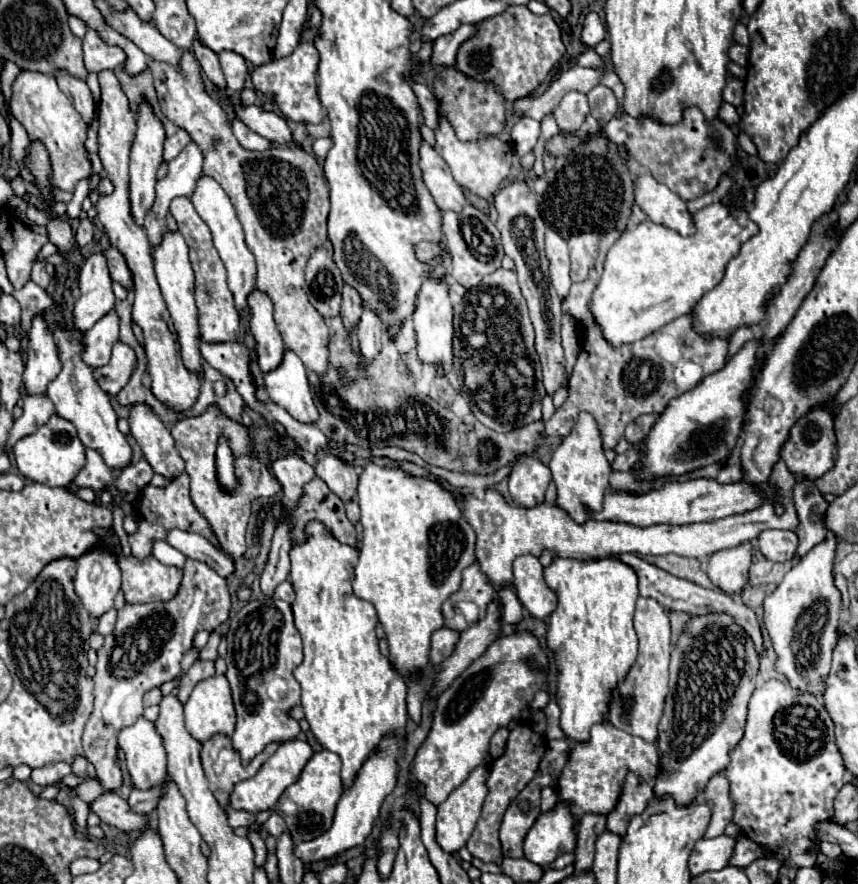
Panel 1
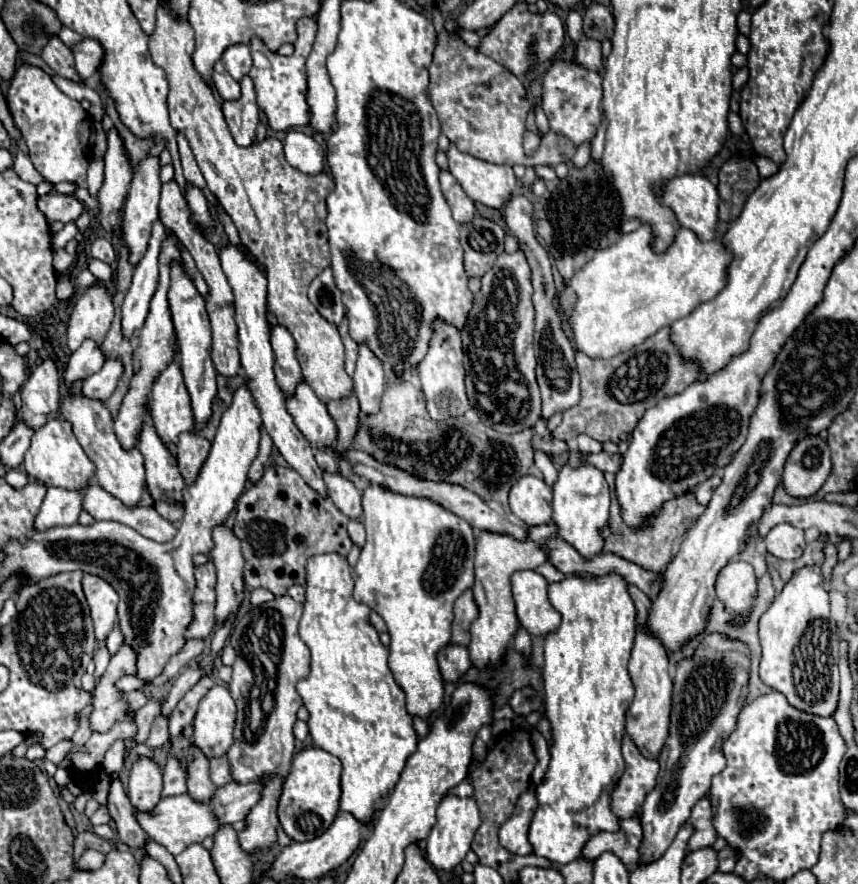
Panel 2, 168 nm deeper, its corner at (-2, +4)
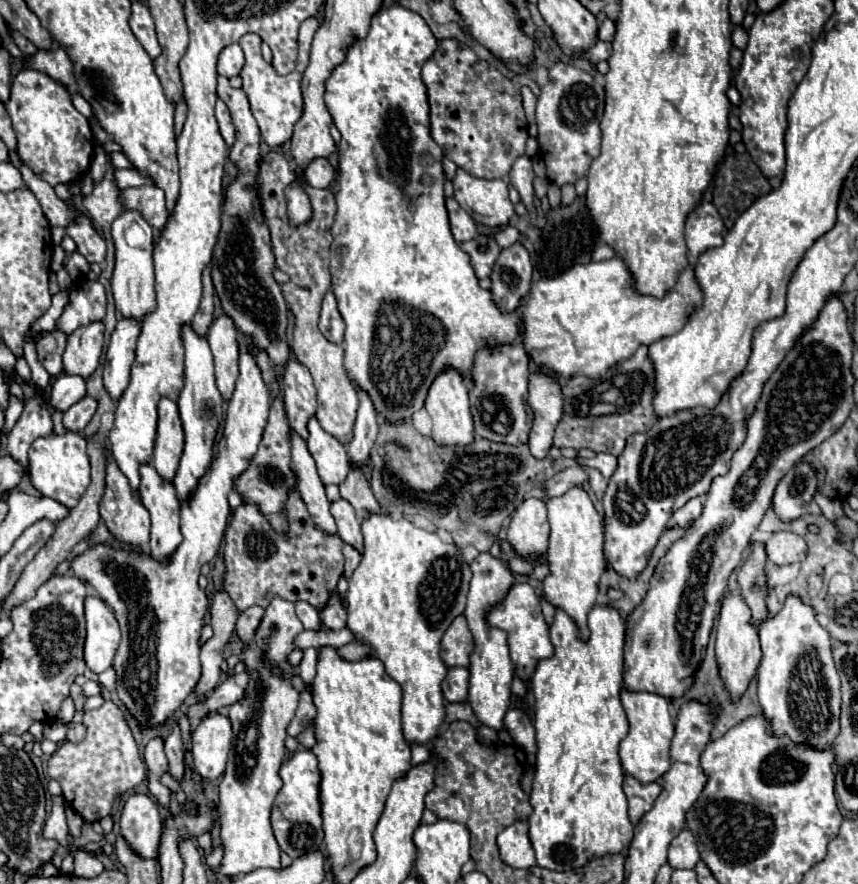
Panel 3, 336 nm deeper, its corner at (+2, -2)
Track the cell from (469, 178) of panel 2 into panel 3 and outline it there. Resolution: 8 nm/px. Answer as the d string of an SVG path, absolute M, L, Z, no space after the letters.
M458 167L454 179L454 199L478 223L488 227L508 225L514 215L508 185L502 179L478 179Z

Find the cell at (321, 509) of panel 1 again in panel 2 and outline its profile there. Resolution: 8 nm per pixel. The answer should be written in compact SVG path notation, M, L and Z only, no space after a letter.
M270 465L264 477L246 489L236 503L234 535L240 539L244 555L244 585L248 591L268 589L282 597L292 585L306 585L306 559L318 553L348 555L352 541L346 533L348 517L342 515L332 499L322 499L290 467Z

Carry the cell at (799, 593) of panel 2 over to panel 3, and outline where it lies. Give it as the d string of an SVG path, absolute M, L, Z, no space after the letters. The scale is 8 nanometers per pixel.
M790 593L778 615L764 621L760 627L762 659L756 673L758 679L758 701L764 709L764 715L770 717L772 733L786 733L792 741L806 741L818 749L834 745L840 723L840 677L832 659L832 639L828 631L816 621L812 605L806 605L798 595Z

